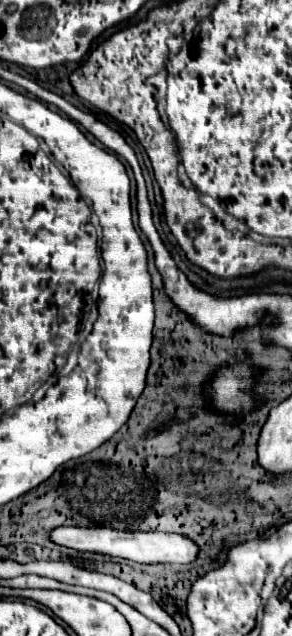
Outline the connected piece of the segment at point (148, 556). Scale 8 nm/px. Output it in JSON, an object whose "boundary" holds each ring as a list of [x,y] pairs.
{"boundary":[[[60,526],[52,530],[50,536],[56,544],[62,546],[98,552],[112,558],[126,558],[142,564],[192,564],[200,554],[200,546],[192,538],[182,534],[168,534],[168,532],[130,532],[130,530],[114,530],[108,526],[94,526],[94,528]]]}

